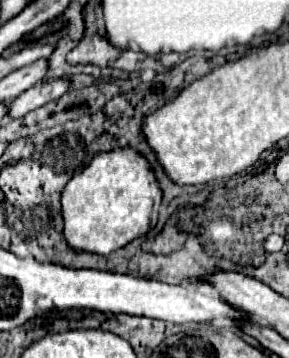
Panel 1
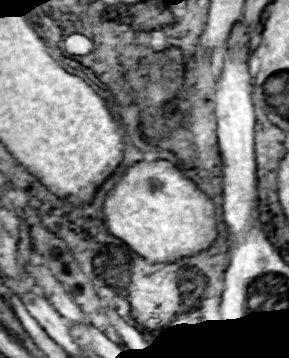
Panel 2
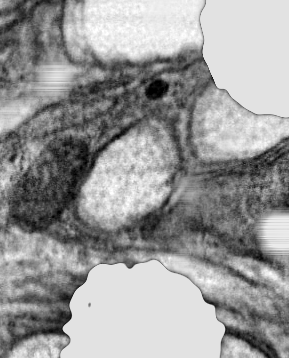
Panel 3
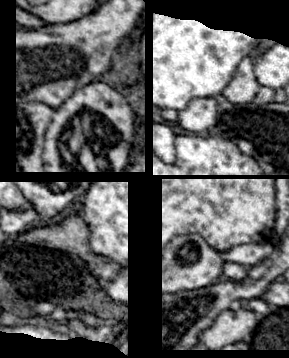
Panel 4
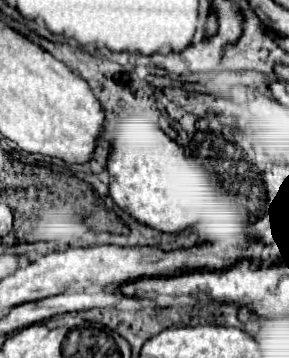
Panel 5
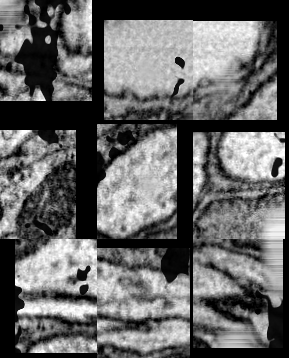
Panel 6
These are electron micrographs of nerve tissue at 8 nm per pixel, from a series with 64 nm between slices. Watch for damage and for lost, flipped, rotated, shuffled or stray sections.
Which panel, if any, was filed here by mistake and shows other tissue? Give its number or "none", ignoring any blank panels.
4

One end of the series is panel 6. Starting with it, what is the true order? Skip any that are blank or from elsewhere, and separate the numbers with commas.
6, 3, 5, 1, 2

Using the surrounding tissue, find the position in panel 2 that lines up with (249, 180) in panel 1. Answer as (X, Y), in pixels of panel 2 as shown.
(99, 79)

